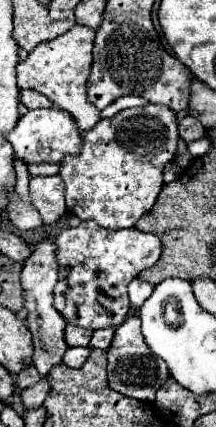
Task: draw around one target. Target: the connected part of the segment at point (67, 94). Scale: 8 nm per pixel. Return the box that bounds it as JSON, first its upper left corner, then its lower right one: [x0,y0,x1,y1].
[16,25,100,131]

